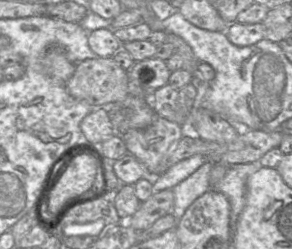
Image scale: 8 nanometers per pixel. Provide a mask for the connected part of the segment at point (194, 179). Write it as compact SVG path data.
M211 162L204 163L195 172L172 188L174 192L172 214L177 220L183 216L186 209L198 197L211 189L209 176L212 166L213 163Z

